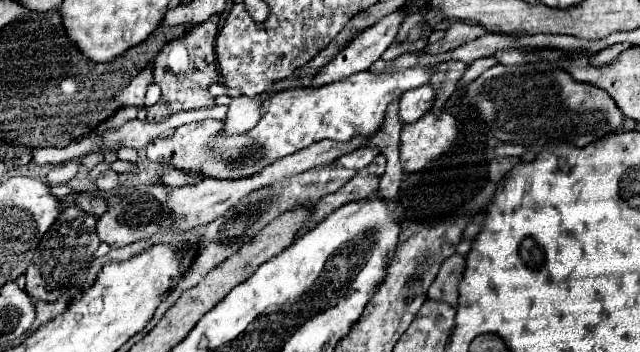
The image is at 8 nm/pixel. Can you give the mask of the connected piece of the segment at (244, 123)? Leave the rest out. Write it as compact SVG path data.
M269 91L269 93L263 93L263 95L255 95L255 97L241 97L241 95L233 97L233 101L229 103L229 111L227 111L225 133L237 135L237 133L245 133L253 125L257 125L261 101L265 101L273 95L275 93Z

